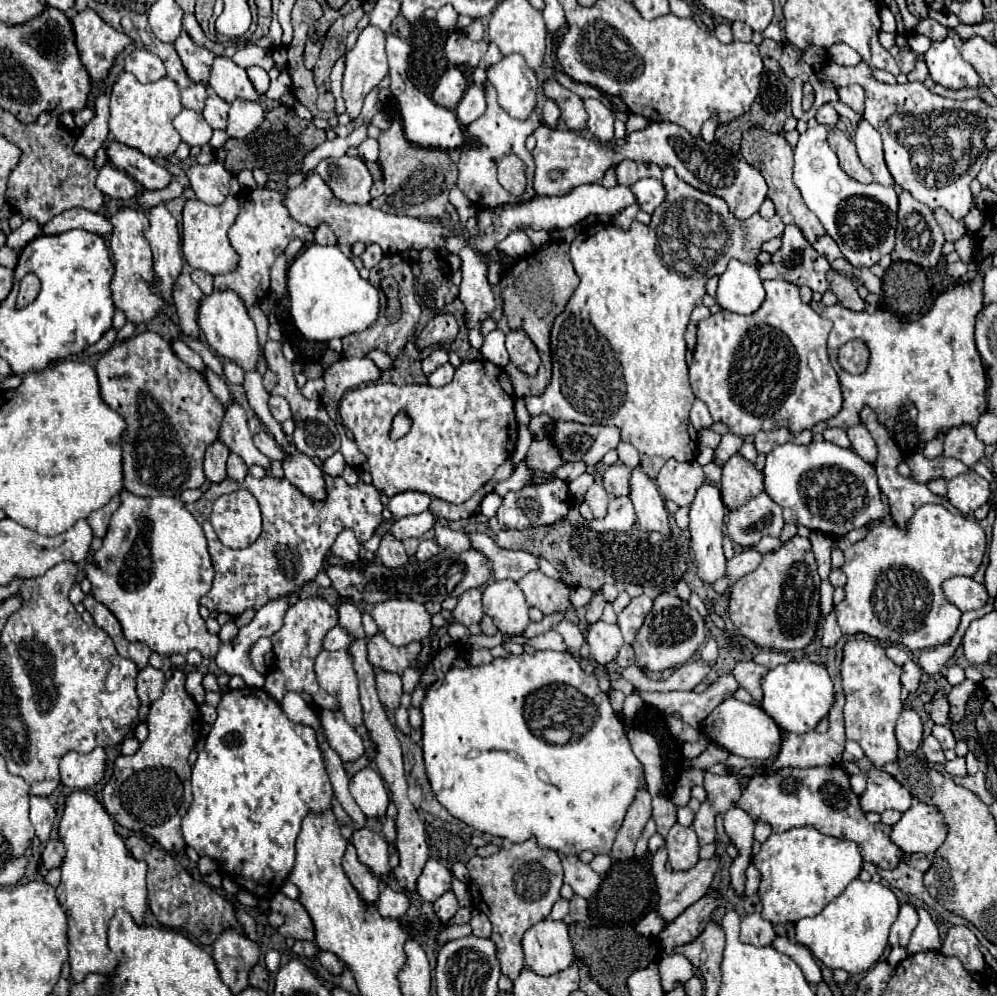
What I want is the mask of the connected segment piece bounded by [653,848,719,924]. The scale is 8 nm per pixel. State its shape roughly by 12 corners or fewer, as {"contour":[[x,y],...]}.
{"contour":[[653,856],[657,914],[669,924],[709,890],[719,858],[685,872]]}

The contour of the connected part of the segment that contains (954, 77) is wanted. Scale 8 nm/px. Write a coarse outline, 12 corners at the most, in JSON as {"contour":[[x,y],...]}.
{"contour":[[953,36],[933,42],[923,58],[935,84],[979,86]]}

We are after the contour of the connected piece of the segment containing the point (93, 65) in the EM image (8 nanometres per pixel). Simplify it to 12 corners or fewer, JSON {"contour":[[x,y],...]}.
{"contour":[[97,12],[73,20],[91,82],[107,78],[131,38]]}

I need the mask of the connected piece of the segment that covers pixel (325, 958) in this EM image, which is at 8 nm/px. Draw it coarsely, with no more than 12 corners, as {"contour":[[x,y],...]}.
{"contour":[[319,950],[319,962],[331,974],[343,972],[343,962],[329,950]]}

